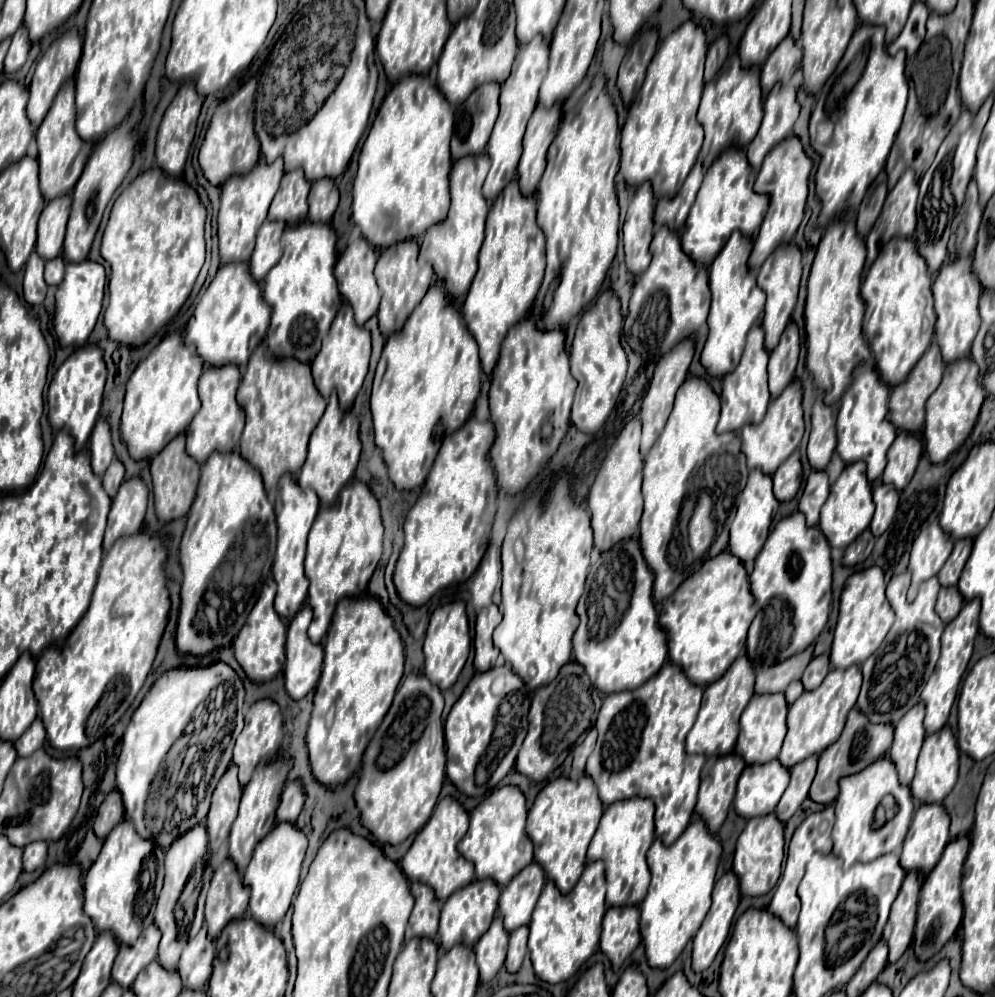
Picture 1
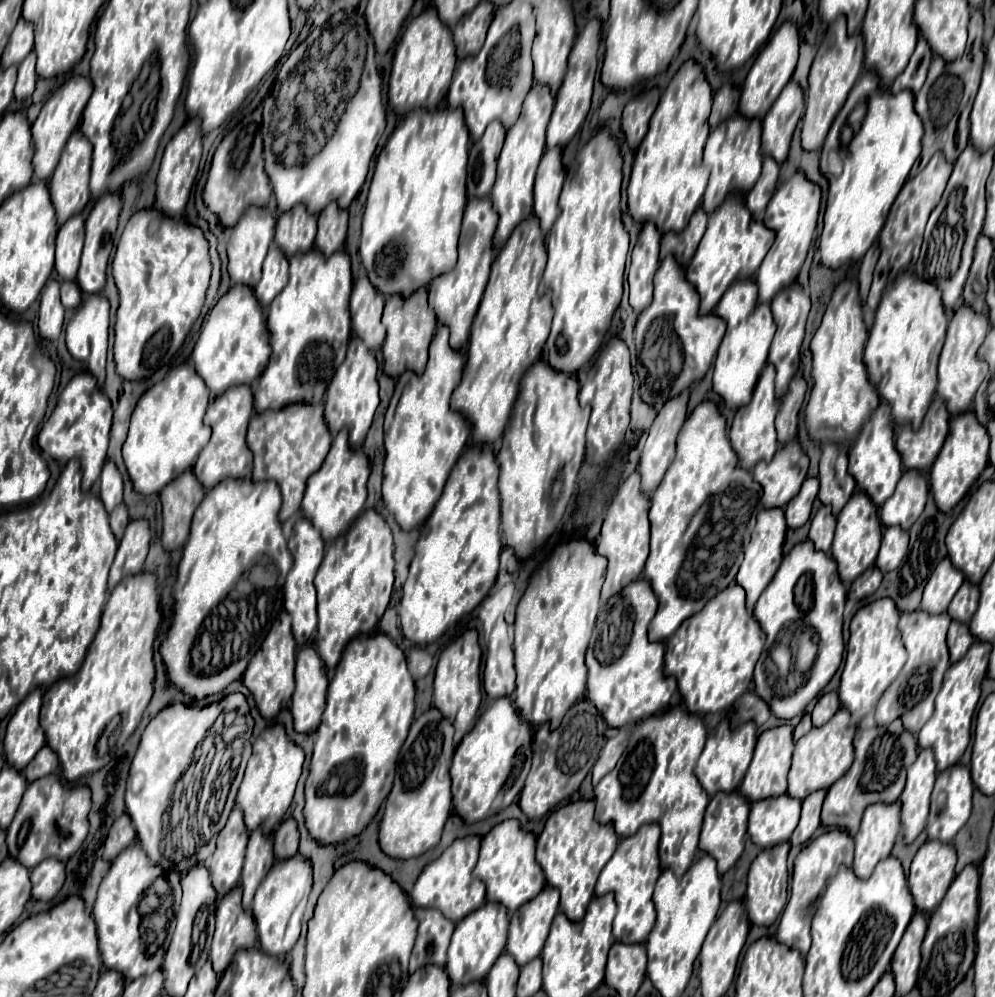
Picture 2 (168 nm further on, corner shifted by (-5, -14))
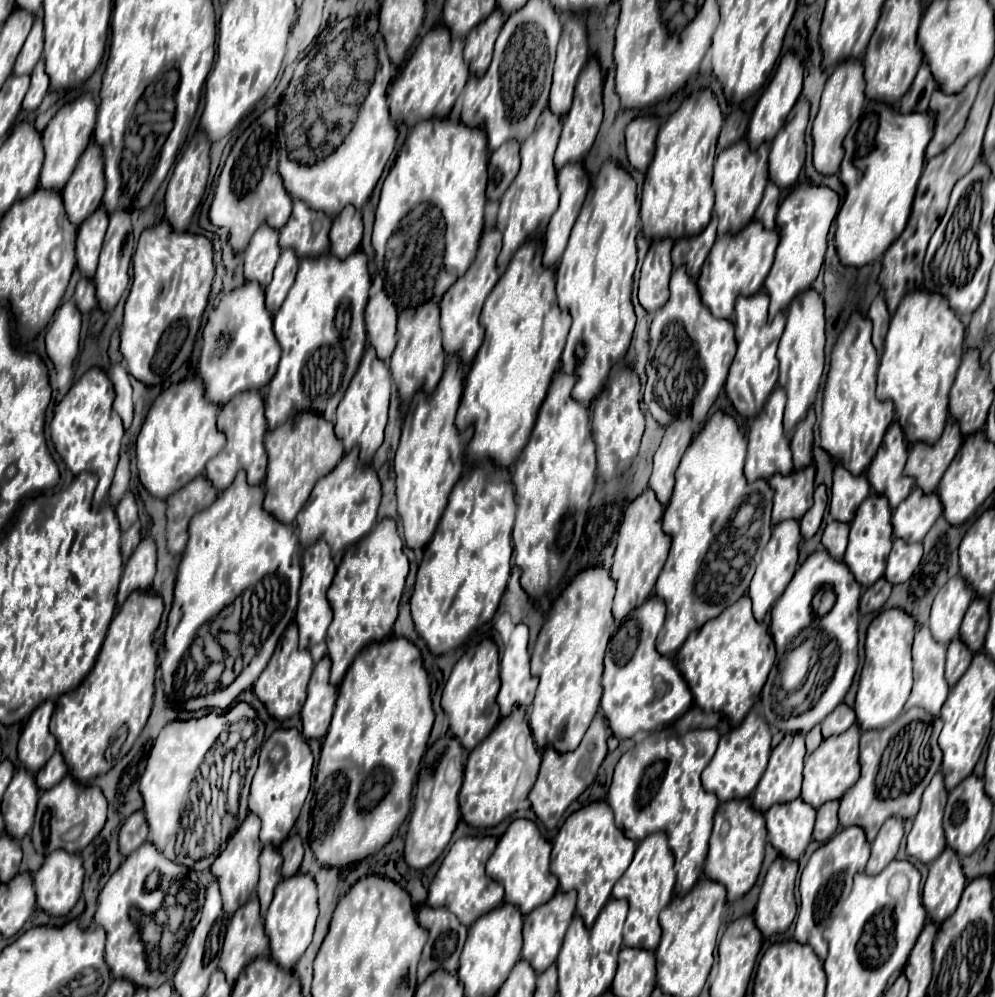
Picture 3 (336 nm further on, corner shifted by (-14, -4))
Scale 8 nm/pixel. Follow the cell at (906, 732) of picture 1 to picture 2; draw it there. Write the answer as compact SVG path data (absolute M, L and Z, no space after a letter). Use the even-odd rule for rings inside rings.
M919 750L915 764L907 768L907 786L901 794L901 826L905 844L913 844L925 830L935 778L937 768L931 750Z

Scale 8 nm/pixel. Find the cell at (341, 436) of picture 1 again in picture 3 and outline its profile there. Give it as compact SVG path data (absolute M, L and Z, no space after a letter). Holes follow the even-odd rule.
M356 448L344 454L344 458L336 464L332 472L328 472L324 478L320 478L296 516L296 528L300 542L304 546L316 542L318 536L326 536L330 548L334 554L344 552L350 544L358 542L364 538L374 522L376 522L376 512L380 504L380 480L376 476L376 470L370 464L360 464Z

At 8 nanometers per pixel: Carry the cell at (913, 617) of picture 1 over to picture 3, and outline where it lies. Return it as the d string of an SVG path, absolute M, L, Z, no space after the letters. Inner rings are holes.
M918 624L916 626L916 634L914 634L914 642L912 642L912 658L914 658L914 686L912 686L912 692L910 692L910 698L908 698L906 706L904 706L904 710L922 708L922 710L926 710L932 716L938 716L940 714L940 708L946 702L948 692L950 692L950 686L948 686L946 678L944 678L946 644L944 642L938 642L930 634L928 626Z

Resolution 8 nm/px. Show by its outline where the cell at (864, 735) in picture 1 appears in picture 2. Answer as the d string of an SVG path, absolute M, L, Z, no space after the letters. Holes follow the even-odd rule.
M857 728L855 732L855 762L851 770L835 782L825 796L821 822L829 828L847 830L851 836L857 834L859 822L863 818L863 810L871 804L895 804L903 792L907 780L907 766L917 758L917 738L913 734L913 748L909 742L901 740L897 732L889 732L887 728Z

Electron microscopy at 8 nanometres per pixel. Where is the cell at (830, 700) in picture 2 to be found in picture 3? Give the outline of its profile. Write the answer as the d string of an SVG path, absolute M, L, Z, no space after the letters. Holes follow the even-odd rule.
M842 702L834 708L834 712L830 712L826 716L826 720L822 722L822 736L832 736L832 734L840 734L844 730L848 730L852 724L856 722L856 714L854 710Z

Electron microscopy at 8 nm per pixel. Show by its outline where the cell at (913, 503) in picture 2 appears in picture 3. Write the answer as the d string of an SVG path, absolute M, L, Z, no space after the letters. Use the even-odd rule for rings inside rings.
M912 488L906 500L898 504L892 514L894 536L904 538L906 542L922 542L928 528L942 514L942 502L936 492L924 494L920 488Z

